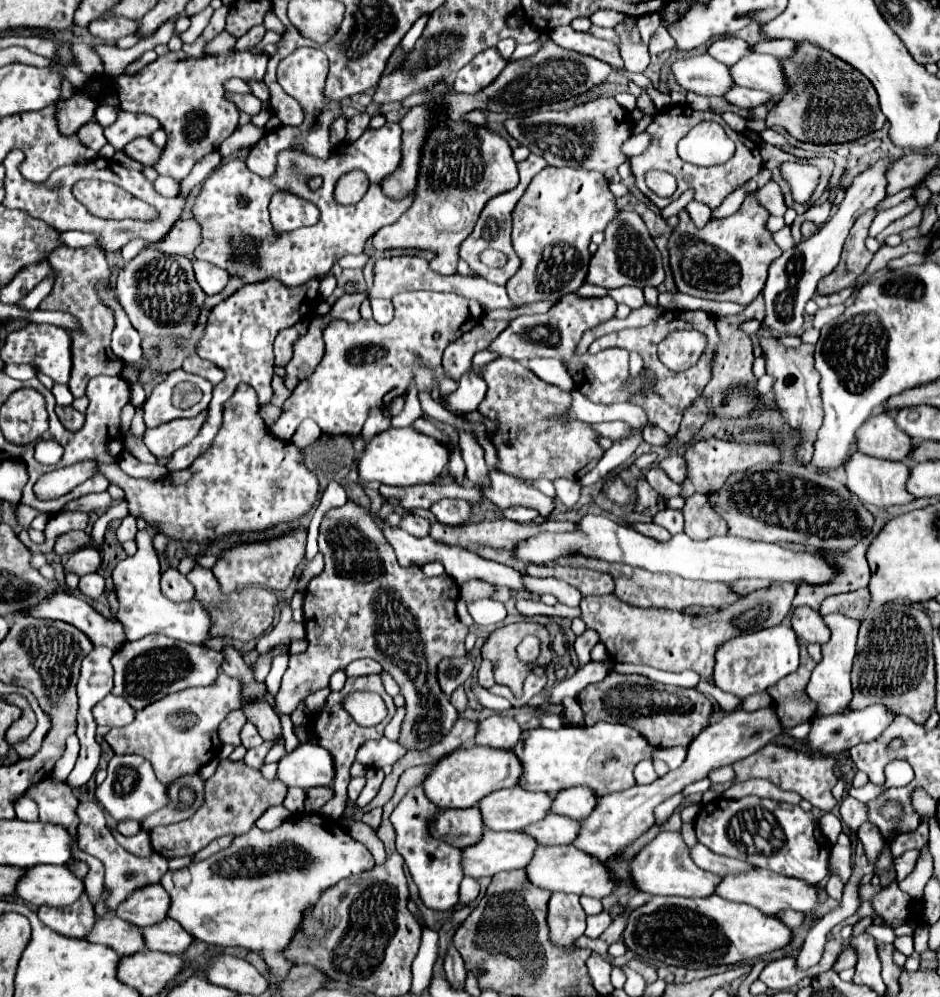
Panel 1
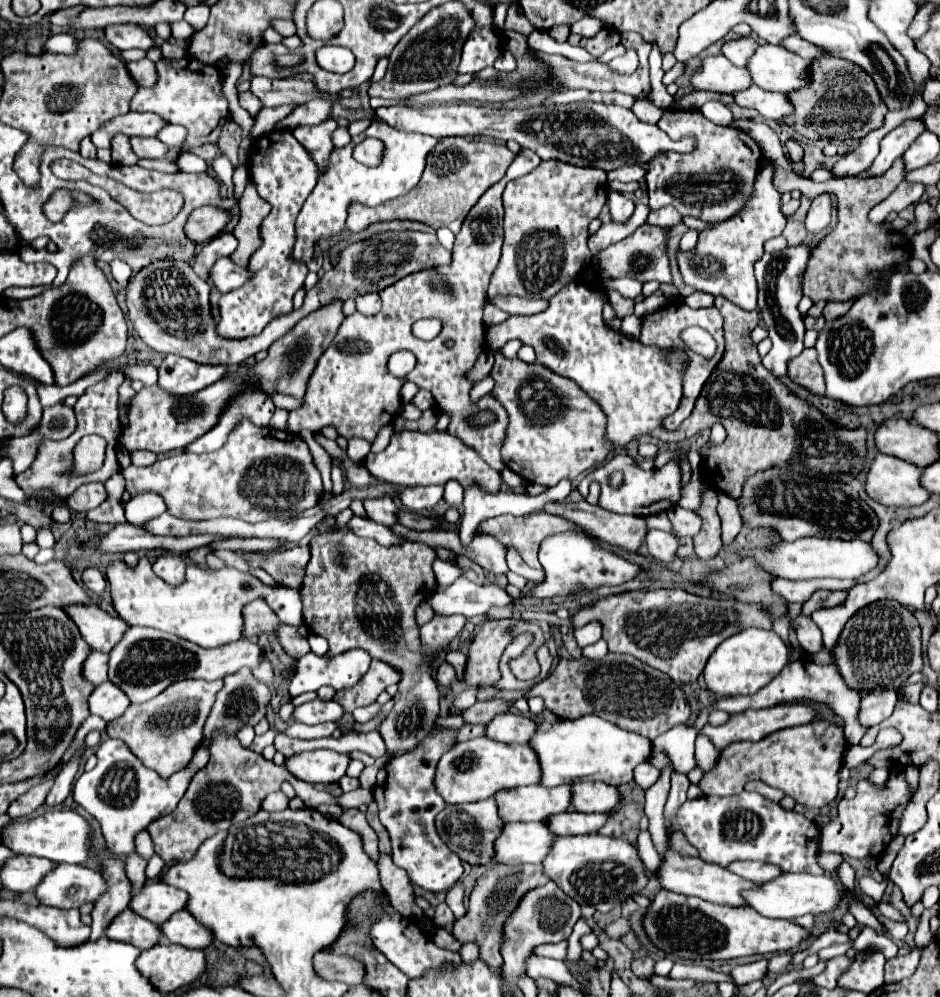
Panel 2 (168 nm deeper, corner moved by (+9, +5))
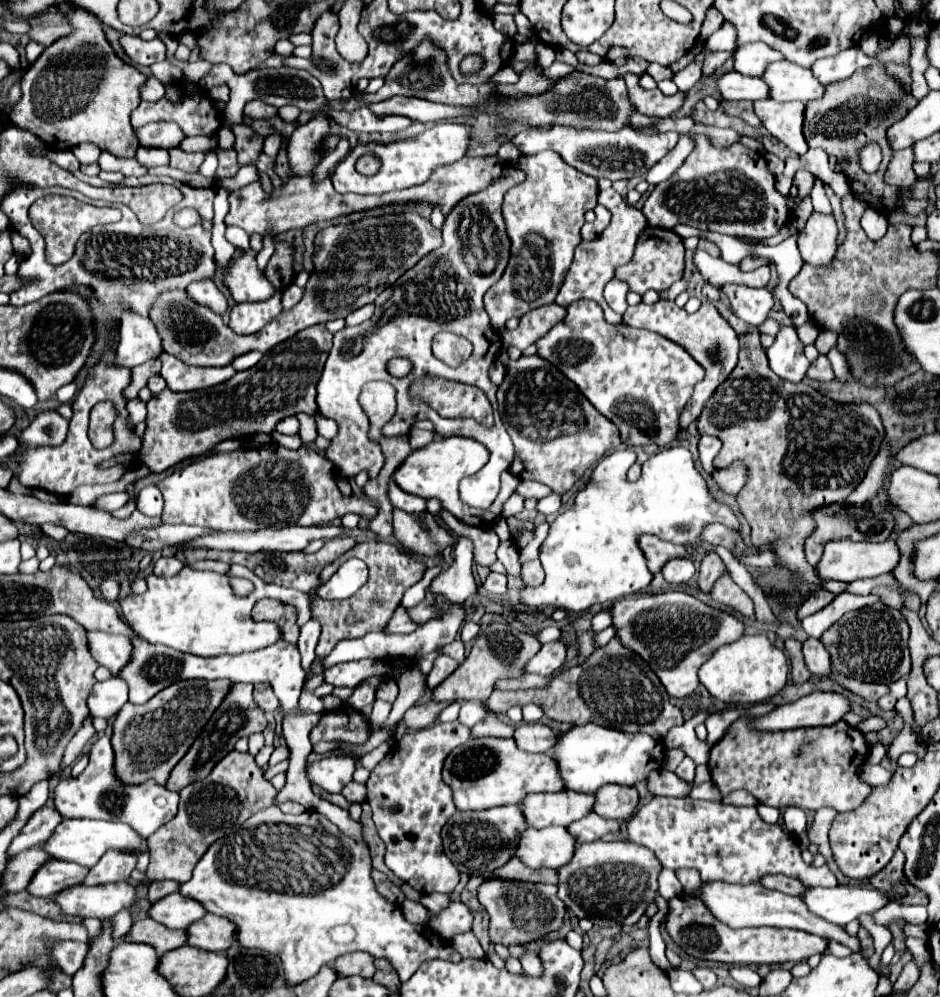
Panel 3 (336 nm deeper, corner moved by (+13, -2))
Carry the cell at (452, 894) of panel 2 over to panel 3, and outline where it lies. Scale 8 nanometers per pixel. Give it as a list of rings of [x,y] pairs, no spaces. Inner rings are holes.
[[[451,901],[439,915],[435,915],[429,921],[429,925],[433,931],[443,935],[445,939],[451,939],[457,933],[469,931],[471,921],[473,921],[473,917],[471,917],[467,905],[463,905],[461,901]]]

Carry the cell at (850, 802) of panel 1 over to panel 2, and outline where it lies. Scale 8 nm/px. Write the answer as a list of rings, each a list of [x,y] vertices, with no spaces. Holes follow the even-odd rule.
[[[893,768],[889,772],[889,778],[883,786],[875,786],[871,780],[863,778],[857,784],[857,796],[851,800],[839,802],[839,814],[833,818],[823,830],[819,840],[819,850],[823,852],[835,852],[841,856],[851,858],[879,858],[889,842],[899,832],[901,814],[911,802],[911,790],[905,780],[905,768]]]

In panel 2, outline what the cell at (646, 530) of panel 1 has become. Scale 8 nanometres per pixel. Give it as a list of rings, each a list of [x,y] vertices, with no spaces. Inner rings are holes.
[[[649,530],[645,540],[647,540],[647,550],[655,562],[669,566],[677,558],[679,544],[675,536],[661,530]]]

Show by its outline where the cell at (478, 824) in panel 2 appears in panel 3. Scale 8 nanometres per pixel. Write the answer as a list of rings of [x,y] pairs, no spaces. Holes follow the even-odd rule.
[[[503,805],[485,811],[455,811],[441,831],[443,847],[447,857],[455,863],[461,873],[467,875],[489,875],[515,855],[515,843],[519,833],[525,829],[525,819],[519,805]]]

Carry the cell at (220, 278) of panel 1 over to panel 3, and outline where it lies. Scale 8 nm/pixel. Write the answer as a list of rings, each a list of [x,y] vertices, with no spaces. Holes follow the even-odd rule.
[[[227,227],[227,241],[237,245],[241,253],[229,261],[223,271],[223,285],[229,289],[235,303],[241,301],[263,301],[271,297],[271,283],[257,269],[255,249],[249,245],[249,235],[243,229]]]

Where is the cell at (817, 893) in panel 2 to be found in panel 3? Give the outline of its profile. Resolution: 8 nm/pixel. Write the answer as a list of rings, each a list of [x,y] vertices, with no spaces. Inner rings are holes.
[[[837,885],[831,889],[811,887],[801,895],[801,899],[813,915],[839,927],[857,919],[861,913],[875,913],[891,901],[887,893],[867,885]]]

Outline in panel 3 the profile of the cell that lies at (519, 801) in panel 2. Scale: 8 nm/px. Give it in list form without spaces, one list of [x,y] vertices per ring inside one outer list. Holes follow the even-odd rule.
[[[575,791],[531,793],[521,803],[521,813],[529,827],[543,829],[549,825],[567,827],[585,817],[593,809],[593,795],[579,795]]]

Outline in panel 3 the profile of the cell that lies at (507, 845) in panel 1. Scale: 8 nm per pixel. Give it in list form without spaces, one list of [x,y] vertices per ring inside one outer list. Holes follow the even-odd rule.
[[[565,827],[525,829],[517,843],[515,857],[529,869],[557,869],[571,859],[575,845],[575,839],[571,839]]]

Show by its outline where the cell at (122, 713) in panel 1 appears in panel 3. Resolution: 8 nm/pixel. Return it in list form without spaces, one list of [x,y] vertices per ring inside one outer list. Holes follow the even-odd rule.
[[[113,675],[111,679],[93,685],[93,691],[89,695],[91,717],[109,719],[117,715],[127,701],[127,685],[123,685],[123,679]]]

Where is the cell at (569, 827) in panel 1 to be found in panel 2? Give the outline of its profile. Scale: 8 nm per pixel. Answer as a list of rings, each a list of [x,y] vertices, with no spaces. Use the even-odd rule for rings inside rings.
[[[561,812],[559,816],[551,816],[549,820],[549,828],[557,834],[557,836],[577,836],[577,834],[595,834],[599,832],[605,822],[607,822],[607,814],[585,814],[585,812]]]

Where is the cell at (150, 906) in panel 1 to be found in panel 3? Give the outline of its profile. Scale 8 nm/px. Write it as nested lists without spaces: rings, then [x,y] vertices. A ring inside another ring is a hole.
[[[171,893],[149,907],[149,917],[163,923],[167,929],[187,929],[195,919],[201,919],[207,911],[195,899]]]

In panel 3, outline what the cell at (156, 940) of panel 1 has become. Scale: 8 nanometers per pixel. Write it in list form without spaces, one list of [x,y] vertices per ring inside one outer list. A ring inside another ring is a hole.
[[[207,913],[187,927],[187,945],[203,951],[227,951],[235,943],[235,927],[229,919]]]

